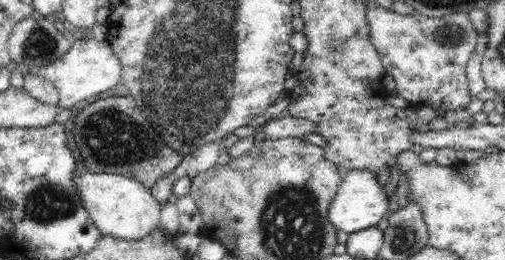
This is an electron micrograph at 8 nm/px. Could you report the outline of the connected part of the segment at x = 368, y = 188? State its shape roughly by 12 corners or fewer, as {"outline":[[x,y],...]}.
{"outline":[[348,172],[328,221],[348,234],[376,226],[389,200],[374,173]]}

